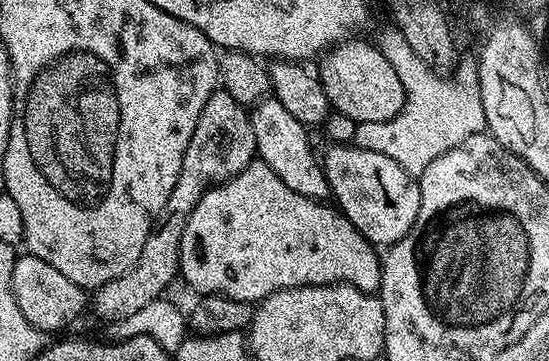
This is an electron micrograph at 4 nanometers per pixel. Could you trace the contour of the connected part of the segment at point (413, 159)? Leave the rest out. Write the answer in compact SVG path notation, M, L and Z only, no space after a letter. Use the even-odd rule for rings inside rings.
M389 28L376 38L376 44L384 55L384 59L388 59L388 63L392 63L392 67L398 69L398 74L402 78L414 77L412 99L407 100L406 107L392 119L380 123L358 123L355 127L353 144L364 151L376 151L376 155L388 155L388 159L400 163L400 167L404 167L404 171L408 171L417 179L421 177L424 167L428 167L428 163L432 163L432 159L440 159L440 155L452 151L452 147L464 143L464 139L468 139L473 133L487 132L484 103L478 82L478 63L473 56L463 56L453 74L443 76L432 67L428 67L428 63L424 63L424 59L420 59L420 55L416 55L416 51L412 51L412 47L408 47L408 39L404 39L404 35L399 29Z

